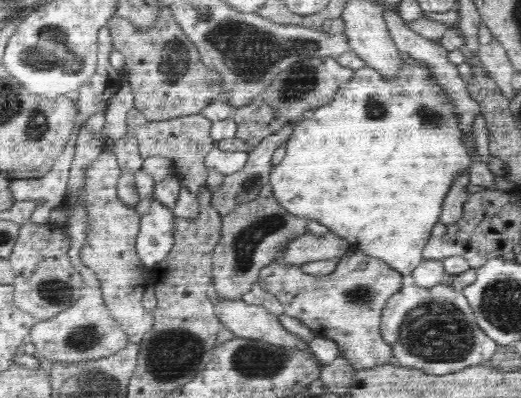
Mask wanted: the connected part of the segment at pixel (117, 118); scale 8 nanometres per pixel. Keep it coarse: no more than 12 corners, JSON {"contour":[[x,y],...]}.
{"contour":[[122,82],[105,111],[103,139],[124,137],[134,108],[132,88]]}

